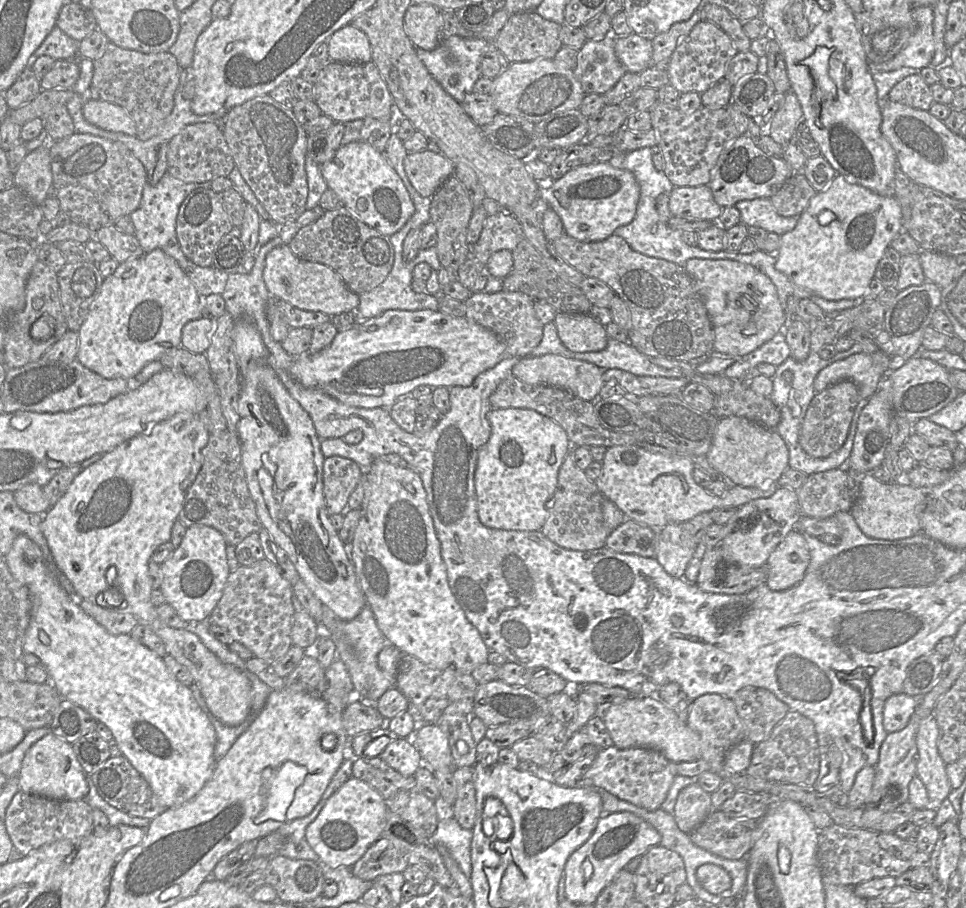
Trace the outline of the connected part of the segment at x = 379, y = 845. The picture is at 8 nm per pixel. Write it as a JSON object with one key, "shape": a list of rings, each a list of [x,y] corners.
{"shape":[[[380,837],[351,867],[351,871],[362,880],[372,881],[381,875],[402,873],[408,865],[392,842]]]}

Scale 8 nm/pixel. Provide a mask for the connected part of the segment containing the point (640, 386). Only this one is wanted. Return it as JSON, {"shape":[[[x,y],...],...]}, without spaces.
{"shape":[[[620,369],[604,371],[604,383],[610,380],[615,380],[628,394],[636,397],[674,394],[680,392],[689,383],[686,378],[637,376]]]}

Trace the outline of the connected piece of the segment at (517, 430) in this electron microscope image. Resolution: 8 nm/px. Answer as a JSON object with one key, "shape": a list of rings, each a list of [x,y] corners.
{"shape":[[[491,408],[487,419],[491,436],[478,451],[475,470],[479,520],[497,530],[541,530],[549,516],[559,469],[571,449],[568,435],[555,421],[531,409]]]}

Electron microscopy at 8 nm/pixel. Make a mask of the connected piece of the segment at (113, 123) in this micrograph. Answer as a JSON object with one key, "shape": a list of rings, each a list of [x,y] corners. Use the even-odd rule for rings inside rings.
{"shape":[[[88,100],[83,104],[82,113],[88,123],[98,128],[136,136],[133,119],[117,104],[101,100]]]}

